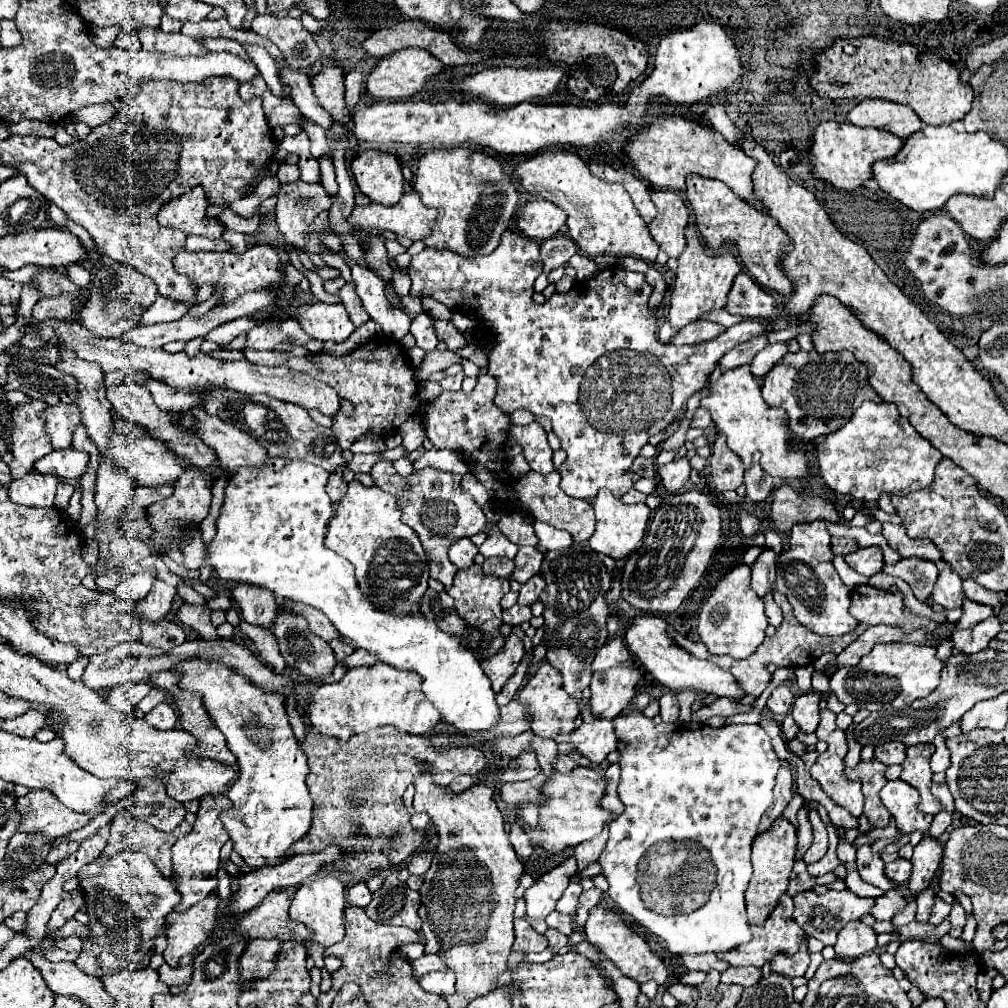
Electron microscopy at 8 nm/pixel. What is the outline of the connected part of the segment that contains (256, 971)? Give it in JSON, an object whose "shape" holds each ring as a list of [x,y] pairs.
{"shape":[[[279,938],[271,940],[251,940],[245,954],[241,955],[241,972],[243,980],[251,978],[265,978],[277,968],[277,956],[283,948]]]}

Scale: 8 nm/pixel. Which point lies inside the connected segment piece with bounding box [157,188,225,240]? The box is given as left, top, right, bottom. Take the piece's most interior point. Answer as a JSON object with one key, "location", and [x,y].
{"location":[187,213]}

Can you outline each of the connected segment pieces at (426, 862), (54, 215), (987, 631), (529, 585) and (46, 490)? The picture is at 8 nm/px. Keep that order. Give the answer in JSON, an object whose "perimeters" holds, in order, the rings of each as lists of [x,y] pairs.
{"perimeters":[[[[417,852],[407,862],[407,868],[411,874],[425,874],[431,866],[431,852]]],[[[48,201],[47,210],[49,210],[49,216],[51,216],[51,220],[53,220],[57,226],[65,226],[65,224],[69,222],[67,214],[65,214],[61,208],[57,208],[57,206],[55,206],[55,204],[52,202]]],[[[987,618],[985,622],[979,622],[977,626],[969,628],[969,630],[959,630],[957,634],[953,634],[953,646],[965,654],[973,654],[979,652],[983,648],[989,646],[989,642],[999,634],[1001,624],[999,618]]],[[[535,574],[533,578],[529,578],[521,590],[519,590],[519,604],[525,604],[525,606],[531,606],[539,600],[541,596],[541,590],[545,590],[545,580],[541,574]]],[[[31,470],[31,474],[9,484],[9,498],[23,506],[53,506],[57,484],[59,478]]]]}

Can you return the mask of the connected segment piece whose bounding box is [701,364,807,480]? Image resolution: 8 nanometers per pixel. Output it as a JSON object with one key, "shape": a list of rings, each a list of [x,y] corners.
{"shape":[[[717,364],[709,376],[709,394],[701,400],[701,406],[711,412],[717,428],[727,436],[727,446],[741,456],[743,464],[751,464],[751,454],[761,452],[761,466],[773,478],[803,478],[807,476],[807,458],[805,454],[789,442],[787,416],[781,408],[769,408],[761,398],[761,384],[751,374],[749,364],[721,370]]]}

